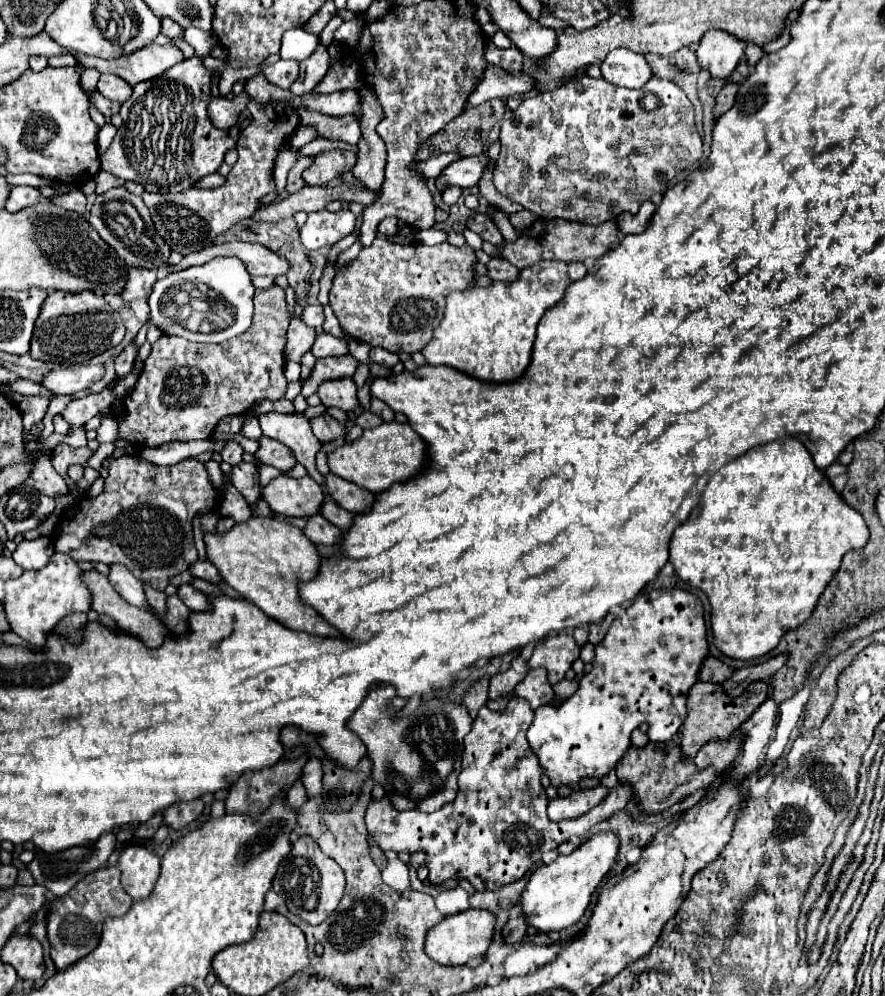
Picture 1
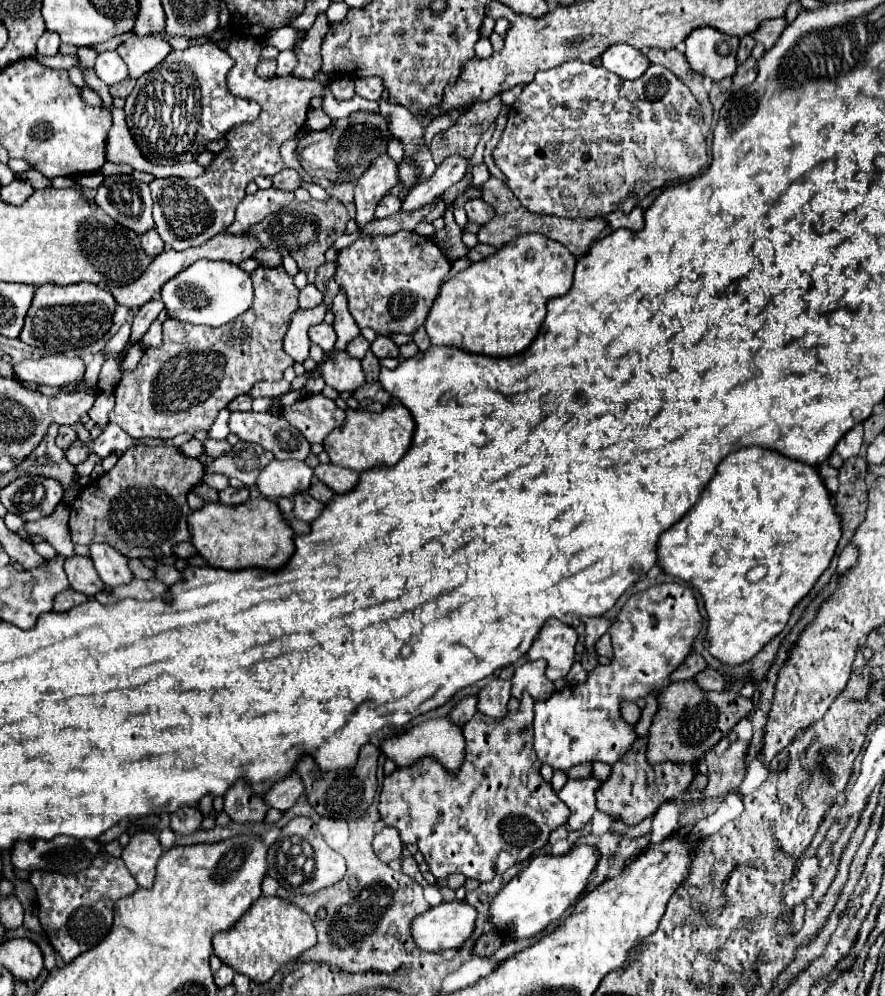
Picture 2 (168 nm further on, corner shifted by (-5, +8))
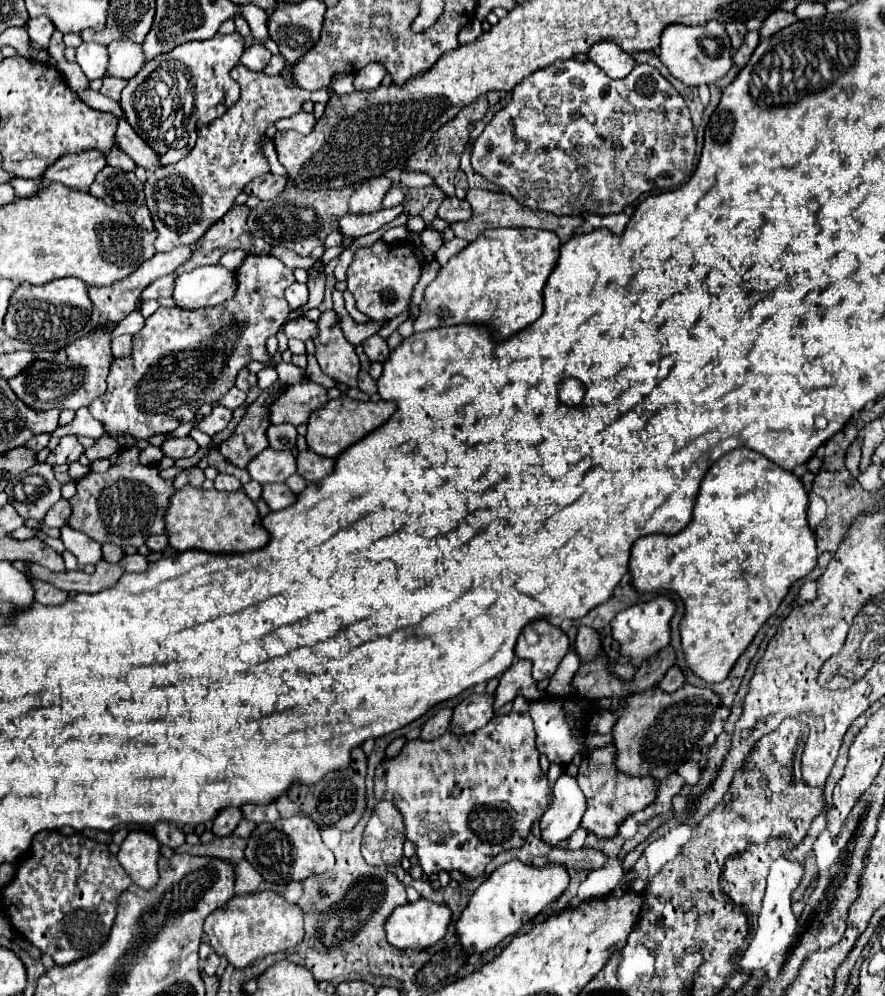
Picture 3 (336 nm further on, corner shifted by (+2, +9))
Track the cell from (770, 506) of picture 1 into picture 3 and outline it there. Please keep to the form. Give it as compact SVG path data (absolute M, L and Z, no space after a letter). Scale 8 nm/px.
M745 447L741 449L733 449L729 453L725 453L719 461L715 461L709 471L705 473L701 487L699 487L699 495L697 495L697 503L695 503L695 511L693 511L693 519L689 521L689 525L685 529L681 529L675 535L645 535L641 539L637 539L633 543L631 549L631 559L629 559L629 571L631 571L631 583L639 593L661 593L661 591L673 591L681 597L683 605L685 605L685 615L679 623L679 635L681 635L681 647L683 647L683 657L685 657L685 665L687 669L697 675L699 679L707 681L707 683L721 683L725 681L725 677L729 675L731 667L735 665L735 661L739 659L739 655L747 649L747 645L753 641L755 633L761 629L761 625L777 611L781 599L787 595L789 585L793 581L799 581L801 577L805 577L815 565L817 565L817 545L815 545L815 533L809 529L807 525L807 491L803 489L801 479L785 469L779 469L777 465L773 465L769 459L765 459L763 455L759 455L757 451L749 451Z

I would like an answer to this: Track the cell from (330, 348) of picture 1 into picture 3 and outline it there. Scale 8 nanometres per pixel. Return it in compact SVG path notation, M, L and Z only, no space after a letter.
M297 317L297 319L291 319L291 321L283 323L283 333L287 337L307 341L307 339L313 339L317 335L317 325L313 321L309 321L307 317Z

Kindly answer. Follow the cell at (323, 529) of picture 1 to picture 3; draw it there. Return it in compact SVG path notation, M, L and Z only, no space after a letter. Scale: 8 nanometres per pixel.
M265 483L263 485L263 501L271 511L281 511L295 501L295 493L285 487L285 483Z

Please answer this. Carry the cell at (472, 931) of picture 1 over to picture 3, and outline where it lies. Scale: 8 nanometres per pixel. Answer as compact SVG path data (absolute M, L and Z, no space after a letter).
M419 899L397 907L385 921L387 941L397 949L423 951L443 939L451 911L447 905Z

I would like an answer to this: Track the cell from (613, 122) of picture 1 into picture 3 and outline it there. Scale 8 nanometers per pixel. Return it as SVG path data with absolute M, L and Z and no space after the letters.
M575 59L567 61L555 61L529 77L525 77L511 93L509 103L499 109L493 119L485 125L483 133L477 137L477 141L471 147L471 167L475 173L479 173L483 179L499 185L503 191L511 193L521 205L529 209L543 209L555 215L581 215L581 213L593 213L593 215L611 215L621 213L625 205L637 201L643 193L653 191L667 191L679 187L689 173L693 171L693 159L695 159L695 133L689 117L689 109L681 95L671 87L671 83L657 73L655 67L649 65L635 65L633 71L623 79L609 79L599 67L593 67L593 63L581 63Z

